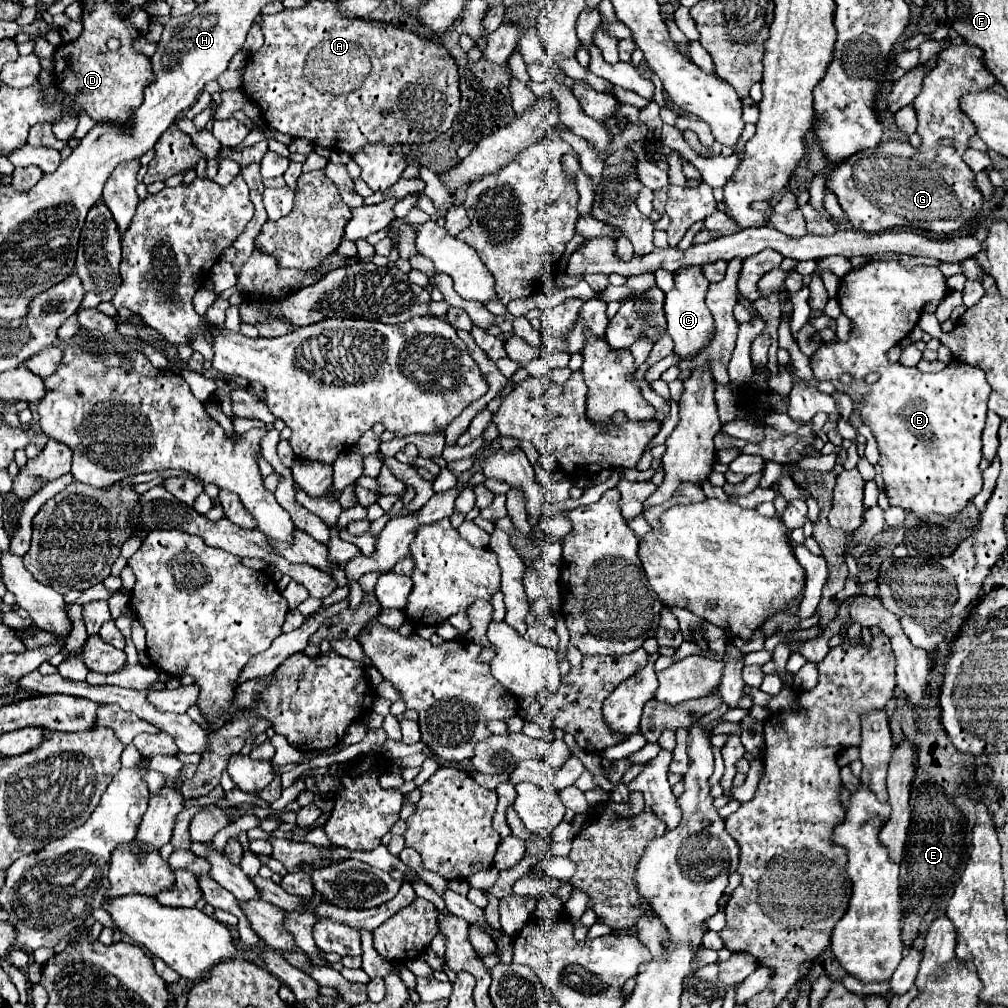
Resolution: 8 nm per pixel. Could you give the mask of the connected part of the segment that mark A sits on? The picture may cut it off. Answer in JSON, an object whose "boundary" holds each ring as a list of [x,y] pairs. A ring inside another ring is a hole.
{"boundary":[[[310,1],[300,9],[284,9],[282,13],[276,15],[266,15],[262,19],[262,31],[264,31],[264,45],[256,53],[252,53],[246,61],[244,67],[244,77],[242,77],[242,91],[250,101],[256,101],[262,117],[266,119],[268,127],[286,133],[290,137],[304,137],[312,143],[318,143],[322,147],[334,147],[344,153],[354,153],[366,143],[388,143],[388,145],[404,145],[404,143],[428,143],[436,139],[440,133],[448,131],[452,127],[454,117],[458,115],[460,109],[460,87],[458,87],[458,67],[446,47],[422,37],[414,35],[410,31],[404,31],[400,27],[394,27],[390,23],[378,23],[378,21],[362,21],[354,17],[344,17],[338,11],[338,5],[332,1]],[[390,109],[392,113],[388,117],[382,117],[382,111]]]}

